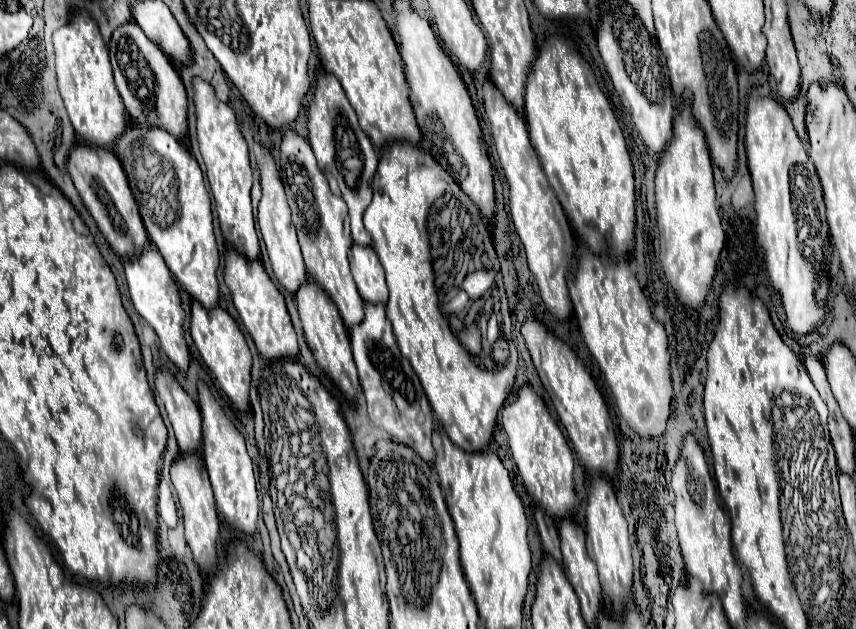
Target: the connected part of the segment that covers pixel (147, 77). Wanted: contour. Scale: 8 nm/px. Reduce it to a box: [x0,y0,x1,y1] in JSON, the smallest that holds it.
[109,22,187,138]

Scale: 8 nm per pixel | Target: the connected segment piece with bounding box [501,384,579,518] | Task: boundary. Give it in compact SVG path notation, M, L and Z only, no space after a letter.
M525 384L519 390L517 400L503 408L501 424L503 430L507 432L511 454L525 482L527 492L551 518L567 516L579 504L579 496L573 486L575 460L561 428L549 414L543 398L537 396L529 384Z

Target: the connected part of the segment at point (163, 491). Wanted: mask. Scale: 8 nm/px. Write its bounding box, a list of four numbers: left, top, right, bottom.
[157,482,177,528]

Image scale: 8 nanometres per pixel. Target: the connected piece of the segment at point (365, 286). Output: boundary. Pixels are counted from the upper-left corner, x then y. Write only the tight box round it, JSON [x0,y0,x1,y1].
[349,246,387,302]

